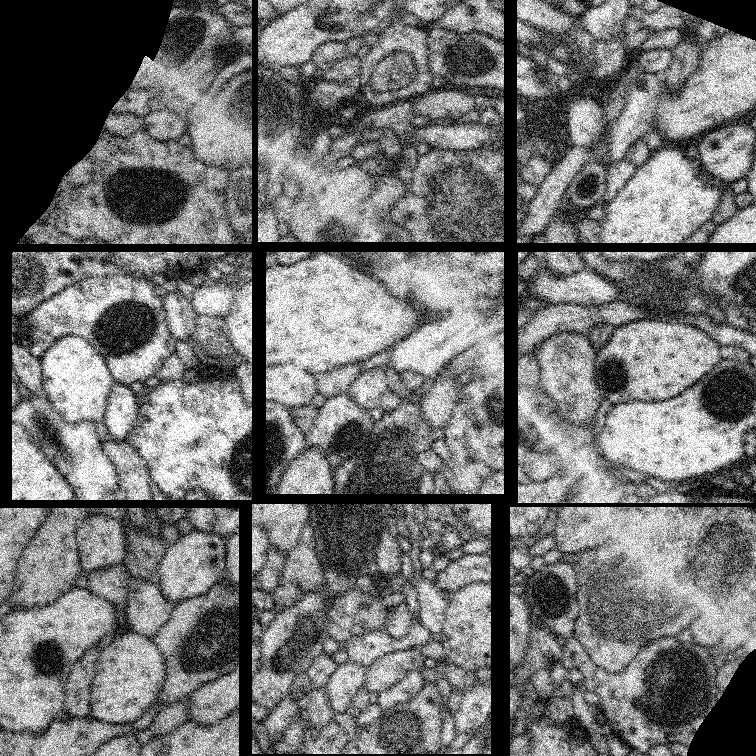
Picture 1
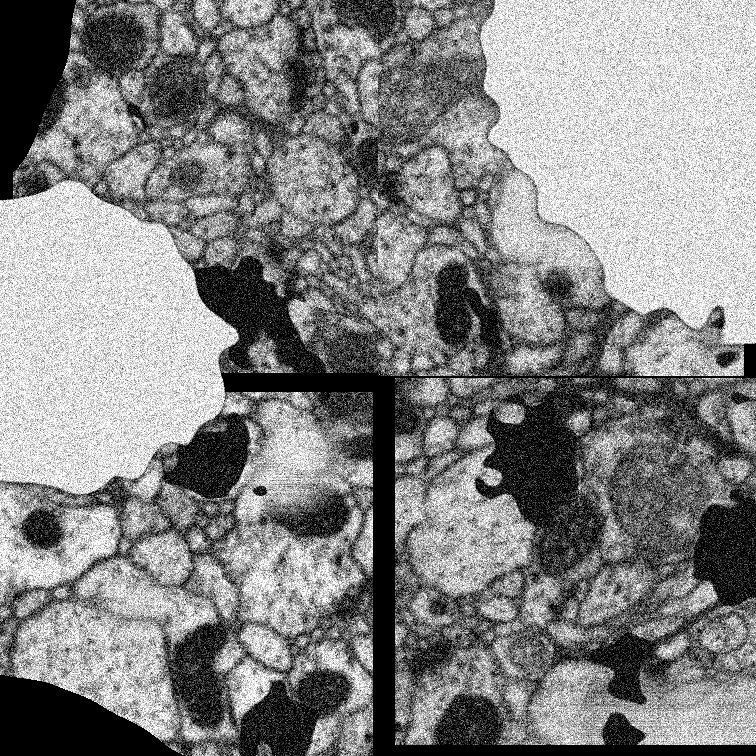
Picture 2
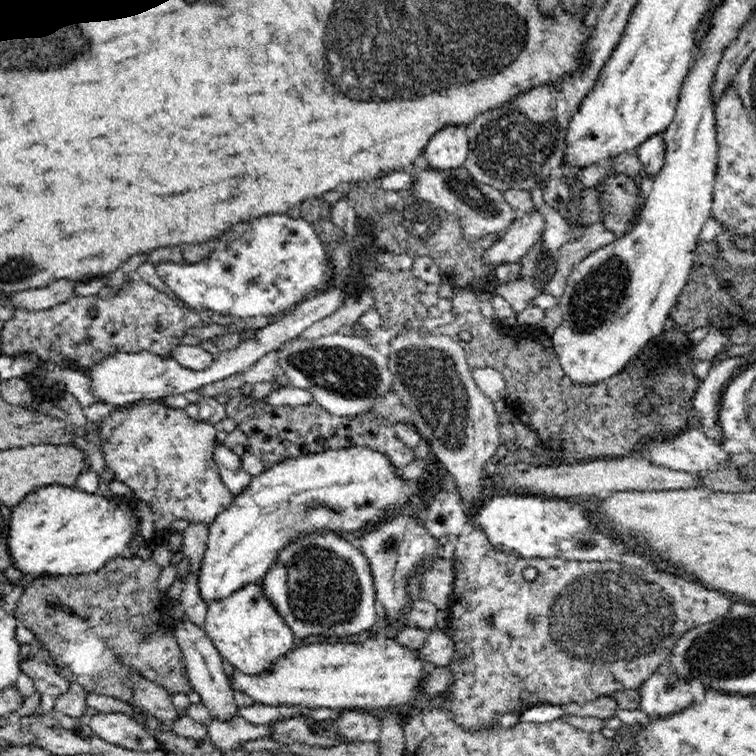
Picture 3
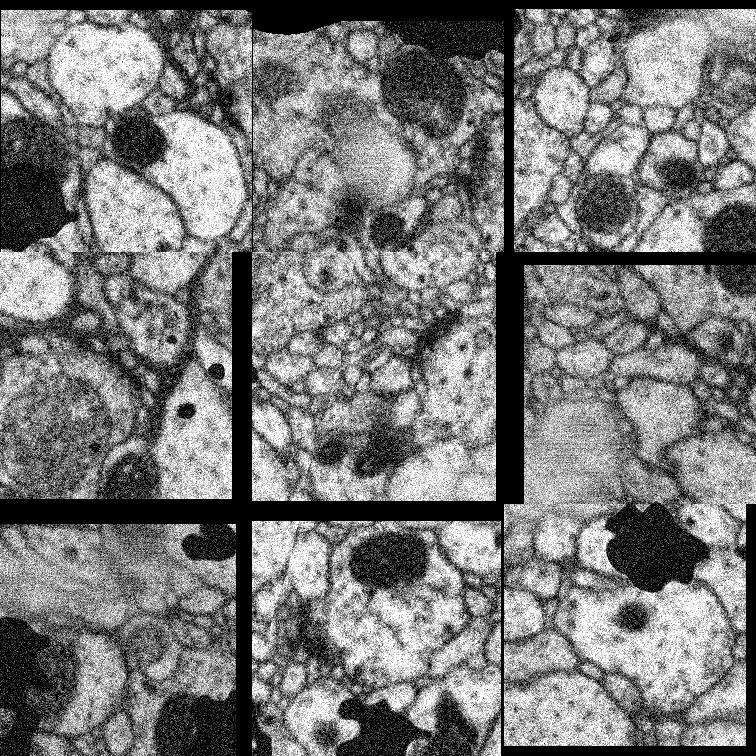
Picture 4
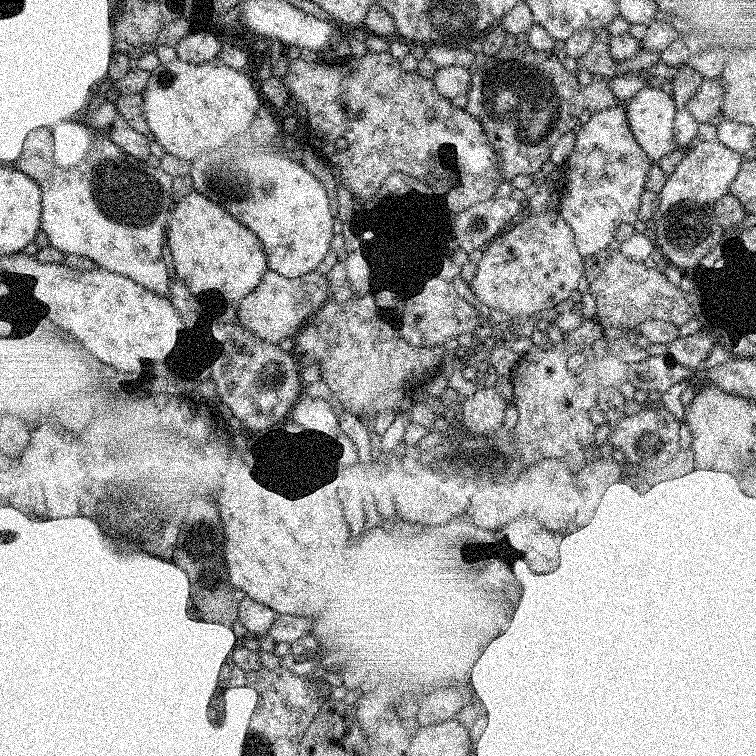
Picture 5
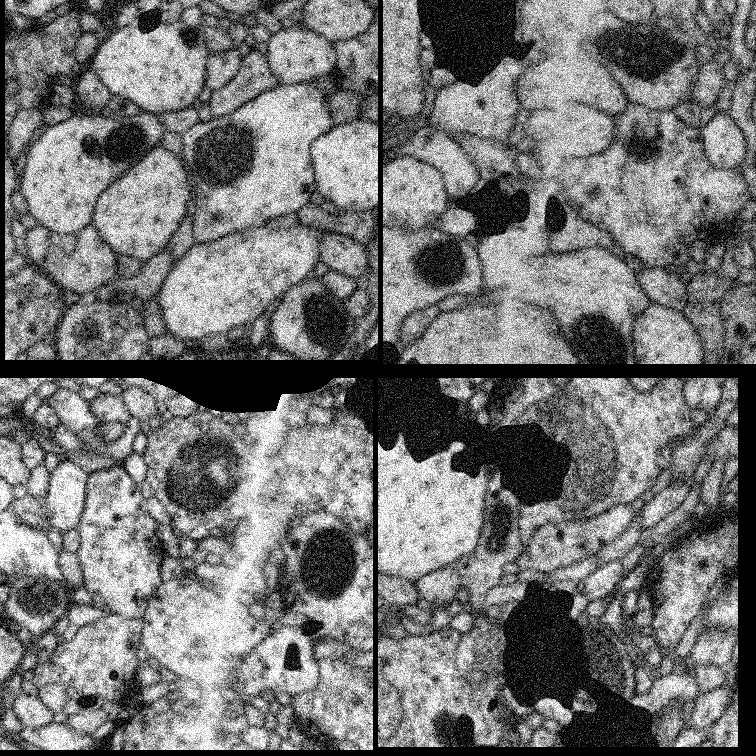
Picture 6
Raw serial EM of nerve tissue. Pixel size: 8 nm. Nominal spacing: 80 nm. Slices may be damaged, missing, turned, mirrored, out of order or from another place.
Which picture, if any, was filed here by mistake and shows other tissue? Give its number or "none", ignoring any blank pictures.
3

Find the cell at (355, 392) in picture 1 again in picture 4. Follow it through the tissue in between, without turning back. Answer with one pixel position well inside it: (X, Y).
(300, 425)

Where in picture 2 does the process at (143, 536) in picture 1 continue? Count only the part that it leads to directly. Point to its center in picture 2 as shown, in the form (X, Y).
(182, 511)

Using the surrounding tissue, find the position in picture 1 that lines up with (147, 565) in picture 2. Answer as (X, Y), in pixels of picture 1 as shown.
(85, 555)

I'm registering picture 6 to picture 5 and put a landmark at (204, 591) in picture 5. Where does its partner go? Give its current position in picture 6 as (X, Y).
(495, 558)

